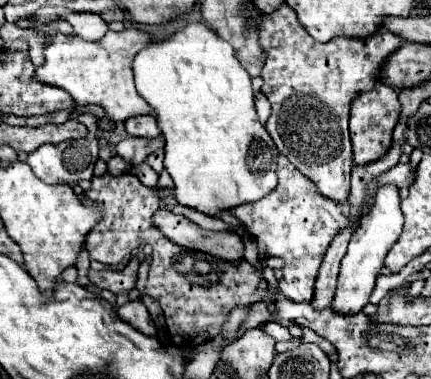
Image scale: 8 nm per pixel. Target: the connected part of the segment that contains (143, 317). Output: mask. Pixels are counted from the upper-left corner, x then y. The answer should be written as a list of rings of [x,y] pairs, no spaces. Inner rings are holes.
[[[131,301],[131,303],[125,303],[123,307],[117,309],[117,315],[127,321],[129,325],[133,325],[135,329],[139,329],[141,333],[145,335],[155,335],[157,329],[149,317],[149,311],[145,309],[145,305],[141,301]]]

